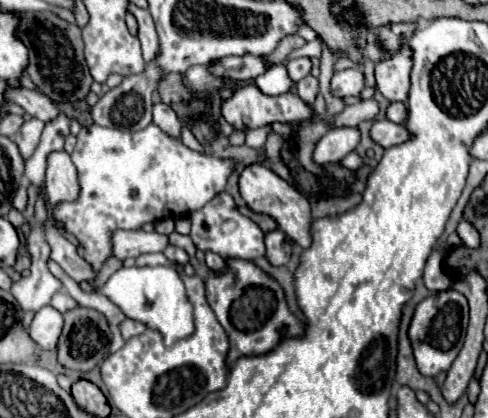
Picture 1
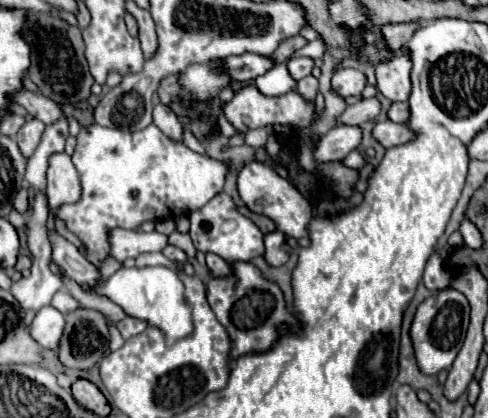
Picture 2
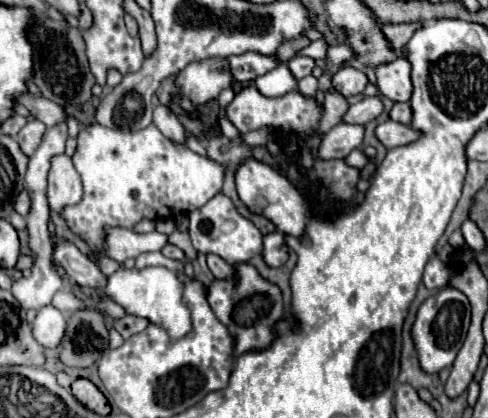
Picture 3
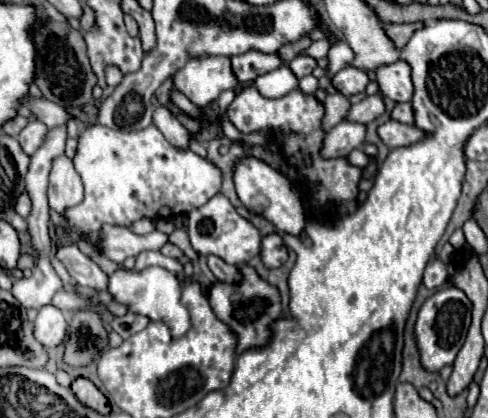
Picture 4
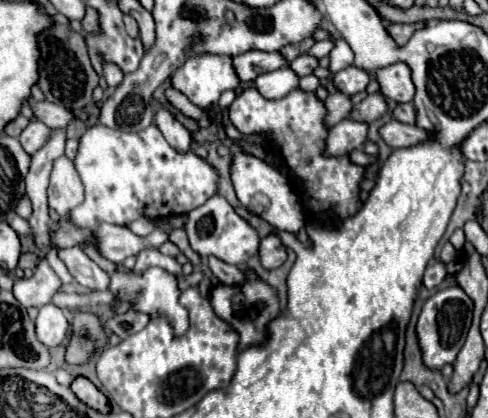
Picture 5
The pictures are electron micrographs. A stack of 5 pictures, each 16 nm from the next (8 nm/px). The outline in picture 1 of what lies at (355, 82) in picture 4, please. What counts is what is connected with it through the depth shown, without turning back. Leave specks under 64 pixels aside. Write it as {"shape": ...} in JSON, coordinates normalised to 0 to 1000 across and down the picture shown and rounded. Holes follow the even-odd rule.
{"shape":[[[730,163],[697,167],[697,172],[684,172],[684,182],[680,182],[676,215],[684,230],[697,230],[697,234],[738,230],[742,211],[746,211],[746,177]]]}

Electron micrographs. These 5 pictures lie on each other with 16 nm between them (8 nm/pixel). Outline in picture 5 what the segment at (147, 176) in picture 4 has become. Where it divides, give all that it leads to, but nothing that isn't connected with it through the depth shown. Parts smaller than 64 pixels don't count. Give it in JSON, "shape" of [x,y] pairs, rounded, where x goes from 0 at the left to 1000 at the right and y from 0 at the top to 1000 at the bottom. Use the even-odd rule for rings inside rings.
{"shape":[[[311,297],[291,316],[238,316],[221,301],[189,301],[176,306],[172,321],[164,325],[164,354],[160,373],[152,383],[152,397],[168,426],[176,478],[148,502],[148,536],[164,545],[197,545],[205,531],[225,531],[225,536],[250,536],[262,541],[270,526],[299,517],[299,522],[344,522],[357,512],[389,507],[393,498],[406,498],[426,478],[430,469],[443,464],[443,440],[447,421],[443,407],[402,373],[398,364],[385,373],[369,373],[332,325],[332,316]]]}

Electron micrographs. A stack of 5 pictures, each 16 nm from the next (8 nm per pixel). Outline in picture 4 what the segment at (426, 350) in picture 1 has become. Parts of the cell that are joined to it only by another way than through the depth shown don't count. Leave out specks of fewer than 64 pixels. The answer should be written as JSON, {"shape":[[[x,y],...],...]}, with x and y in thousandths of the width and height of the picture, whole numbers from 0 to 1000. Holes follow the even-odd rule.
{"shape":[[[918,684],[918,689],[898,694],[889,708],[881,708],[865,727],[857,766],[852,766],[848,799],[852,799],[865,876],[873,885],[893,890],[893,885],[906,885],[918,871],[930,871],[930,856],[951,823],[947,804],[955,804],[955,794],[963,785],[963,766],[967,766],[967,722],[934,684]]]}

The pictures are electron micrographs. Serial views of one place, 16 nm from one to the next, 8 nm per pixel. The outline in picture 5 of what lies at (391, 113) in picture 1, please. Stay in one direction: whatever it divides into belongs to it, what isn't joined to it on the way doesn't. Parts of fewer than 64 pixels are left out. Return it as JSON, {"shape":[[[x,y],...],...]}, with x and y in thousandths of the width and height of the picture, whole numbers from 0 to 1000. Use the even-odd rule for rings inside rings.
{"shape":[[[836,244],[836,249],[820,249],[811,263],[807,263],[807,278],[820,287],[820,292],[832,292],[832,297],[848,297],[852,292],[852,258]]]}

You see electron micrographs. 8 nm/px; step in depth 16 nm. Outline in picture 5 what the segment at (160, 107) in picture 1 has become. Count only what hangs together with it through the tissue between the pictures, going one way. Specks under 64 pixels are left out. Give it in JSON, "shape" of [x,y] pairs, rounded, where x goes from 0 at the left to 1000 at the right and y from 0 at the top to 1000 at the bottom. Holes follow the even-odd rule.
{"shape":[[[336,258],[324,263],[316,297],[328,306],[328,316],[336,321],[336,330],[344,335],[344,344],[348,344],[361,364],[369,364],[369,368],[393,364],[398,335],[393,335],[393,325],[389,325],[389,316],[385,316],[344,263],[336,263]]]}

